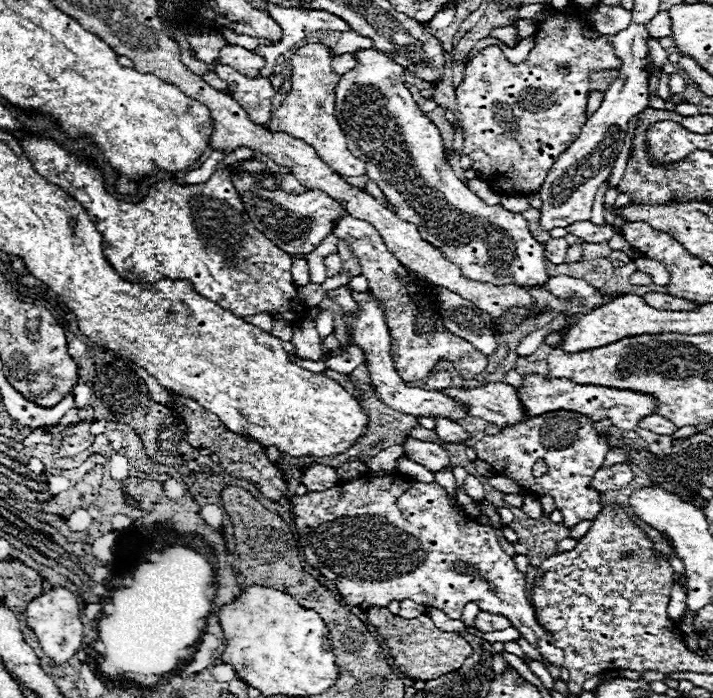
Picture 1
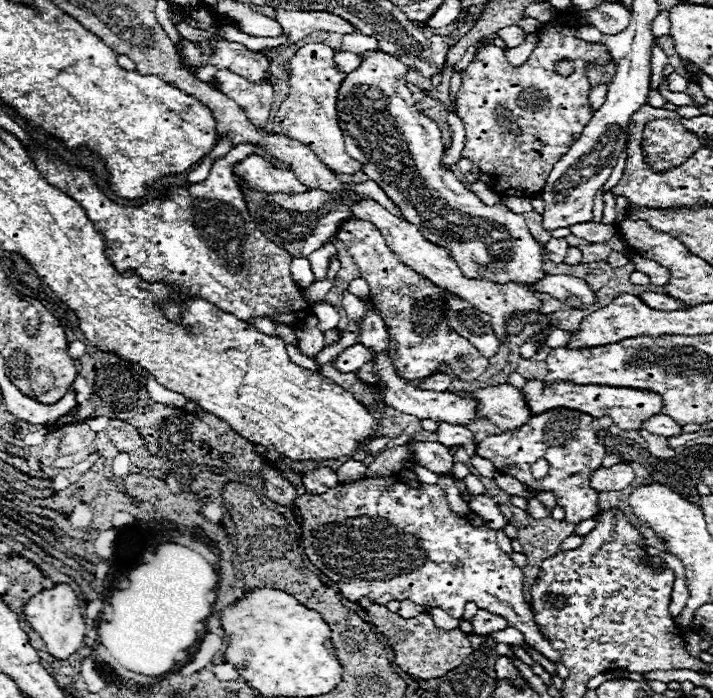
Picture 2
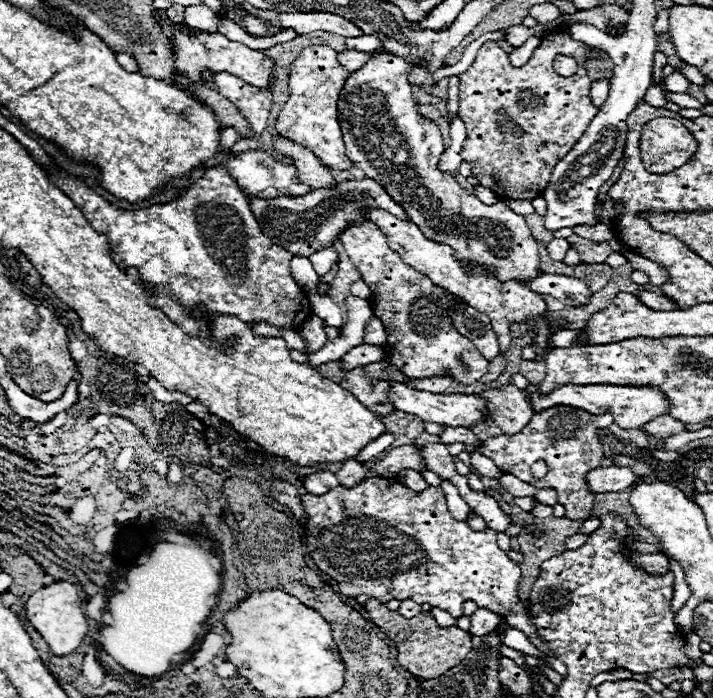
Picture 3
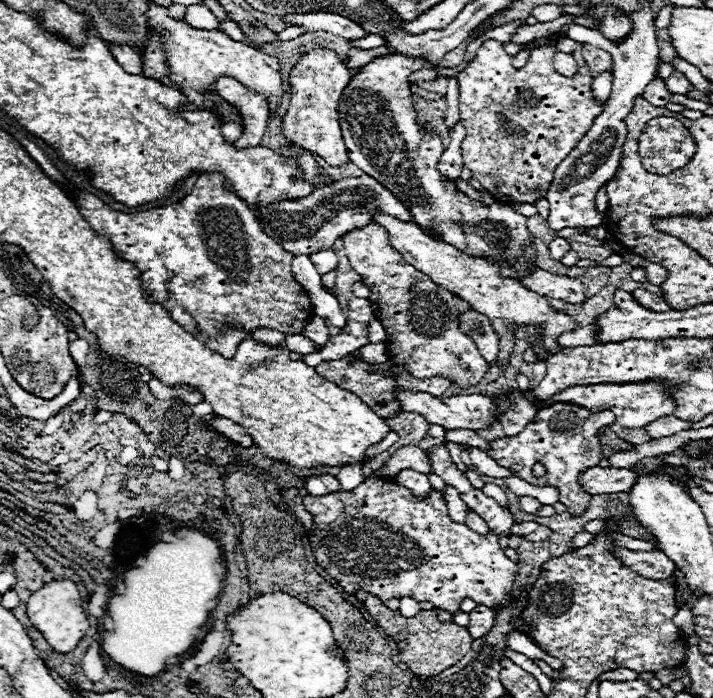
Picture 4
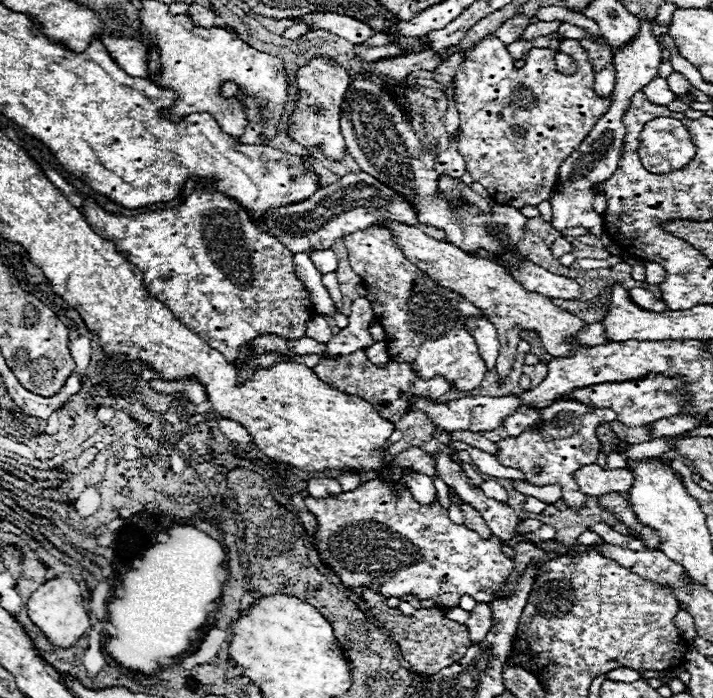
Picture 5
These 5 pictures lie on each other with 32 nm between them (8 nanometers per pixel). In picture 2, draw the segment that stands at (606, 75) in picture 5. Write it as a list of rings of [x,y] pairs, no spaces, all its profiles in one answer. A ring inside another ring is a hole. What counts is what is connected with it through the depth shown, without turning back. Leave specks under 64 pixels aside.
[[[596,86],[590,90],[590,108],[596,110],[606,100],[606,86]]]

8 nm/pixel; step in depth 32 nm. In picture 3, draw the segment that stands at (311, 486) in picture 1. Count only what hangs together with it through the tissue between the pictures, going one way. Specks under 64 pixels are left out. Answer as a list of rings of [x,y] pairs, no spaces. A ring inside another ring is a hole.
[[[320,470],[320,472],[314,472],[314,474],[308,474],[304,476],[304,488],[314,494],[314,496],[320,496],[320,494],[326,494],[328,490],[340,486],[340,482],[336,480],[336,474],[328,472],[328,470]]]

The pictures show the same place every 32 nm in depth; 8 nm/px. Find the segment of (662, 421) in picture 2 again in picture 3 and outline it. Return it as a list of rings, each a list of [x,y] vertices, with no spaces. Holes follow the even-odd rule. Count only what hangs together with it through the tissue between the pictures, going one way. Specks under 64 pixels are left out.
[[[664,414],[664,416],[658,416],[656,420],[650,420],[648,424],[642,426],[642,430],[646,430],[648,434],[656,436],[656,438],[668,438],[668,436],[674,436],[678,432],[684,430],[686,424],[678,422],[678,420],[672,420],[672,416]]]

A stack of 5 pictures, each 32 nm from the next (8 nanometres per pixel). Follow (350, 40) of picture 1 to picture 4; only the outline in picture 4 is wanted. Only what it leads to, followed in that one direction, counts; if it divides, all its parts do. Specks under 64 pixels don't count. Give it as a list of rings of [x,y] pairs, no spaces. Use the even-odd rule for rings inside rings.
[[[370,34],[370,36],[366,36],[364,40],[352,40],[352,42],[348,42],[352,48],[360,48],[360,50],[366,50],[366,48],[376,48],[376,46],[382,46],[384,44],[384,40],[380,38],[380,36],[376,36],[376,34]]]

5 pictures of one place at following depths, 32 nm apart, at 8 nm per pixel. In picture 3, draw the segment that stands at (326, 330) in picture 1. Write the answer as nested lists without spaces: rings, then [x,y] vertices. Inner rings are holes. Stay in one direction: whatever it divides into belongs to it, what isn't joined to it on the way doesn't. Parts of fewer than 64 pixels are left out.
[[[310,294],[310,304],[312,304],[312,312],[322,320],[322,324],[328,328],[328,326],[334,326],[334,328],[340,328],[342,324],[342,308],[330,300],[326,294],[324,296],[312,296]]]

